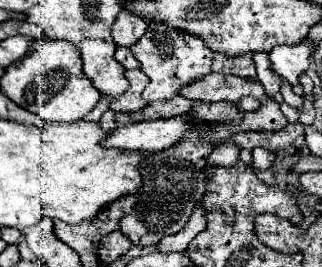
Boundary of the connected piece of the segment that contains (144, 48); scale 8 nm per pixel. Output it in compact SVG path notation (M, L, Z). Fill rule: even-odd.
M148 23L146 35L130 47L134 57L140 61L140 69L150 77L148 87L144 89L144 99L148 103L154 101L170 101L178 95L178 87L186 87L186 83L194 83L194 79L200 79L202 75L208 75L212 71L216 73L230 73L244 79L256 79L256 65L252 55L222 55L216 51L210 51L202 39L196 35L182 35L182 31L170 31L170 27L162 27L162 23Z

